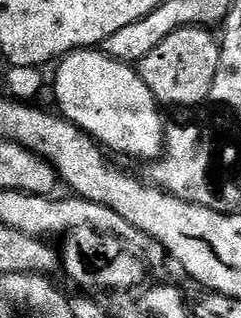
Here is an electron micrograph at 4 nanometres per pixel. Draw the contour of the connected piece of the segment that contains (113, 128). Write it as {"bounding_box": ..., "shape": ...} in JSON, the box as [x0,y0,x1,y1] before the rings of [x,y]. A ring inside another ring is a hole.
{"bounding_box":[55,49,165,161],"shape":[[[99,49],[71,51],[58,60],[59,68],[55,71],[55,103],[58,114],[78,127],[108,152],[120,151],[131,159],[154,161],[163,153],[163,133],[165,119],[159,116],[160,104],[155,102],[149,85],[139,76],[134,66],[110,59]]]}

